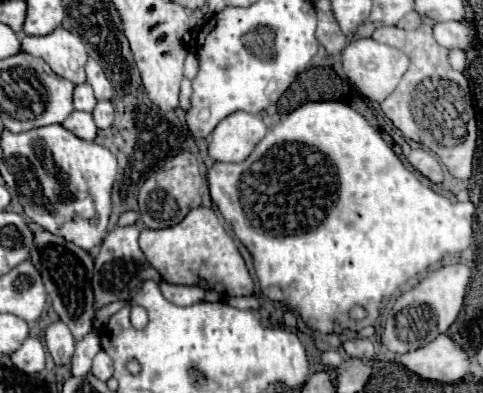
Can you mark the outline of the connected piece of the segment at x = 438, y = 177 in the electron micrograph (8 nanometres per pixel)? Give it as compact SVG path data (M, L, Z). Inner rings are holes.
M414 148L414 150L408 154L408 162L410 162L422 176L426 176L430 182L434 182L434 184L440 184L440 182L442 182L442 168L440 168L438 160L436 160L430 152L426 152L426 150L422 150L422 148Z

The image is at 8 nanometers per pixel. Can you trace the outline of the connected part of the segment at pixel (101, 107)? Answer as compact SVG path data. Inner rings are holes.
M98 102L92 116L94 116L94 122L96 122L96 126L100 130L110 128L112 122L114 122L114 106L112 106L112 102Z

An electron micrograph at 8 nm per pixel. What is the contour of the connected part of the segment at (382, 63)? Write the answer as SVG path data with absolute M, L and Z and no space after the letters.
M360 38L360 40L352 40L348 44L348 50L344 50L342 68L344 68L346 76L350 78L350 84L365 99L372 102L382 102L386 96L390 96L394 92L402 74L408 70L408 56L392 46L374 42L372 38Z

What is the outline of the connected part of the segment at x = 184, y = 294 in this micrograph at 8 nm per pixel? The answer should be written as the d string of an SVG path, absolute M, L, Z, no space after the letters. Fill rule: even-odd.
M162 282L160 290L164 298L168 298L178 306L190 306L204 300L204 290L200 286L172 286L168 282Z

